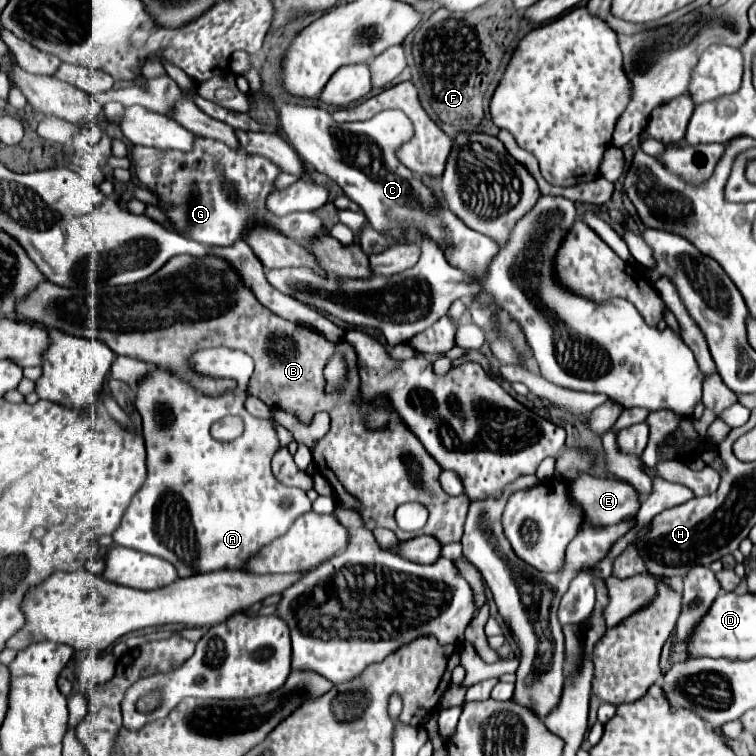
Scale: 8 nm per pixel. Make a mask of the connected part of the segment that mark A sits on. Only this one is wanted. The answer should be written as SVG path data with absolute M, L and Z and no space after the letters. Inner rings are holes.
M153 368L151 372L147 372L139 382L137 382L137 398L135 398L135 406L143 418L143 438L145 438L145 446L147 446L147 480L145 480L145 486L137 492L137 498L129 504L127 512L123 514L123 520L121 520L121 526L113 532L113 540L119 544L119 546L125 546L125 548L133 548L133 550L139 550L139 552L145 552L145 554L153 554L153 556L159 556L159 558L165 558L167 562L171 562L179 576L193 576L193 574L201 574L201 572L213 572L213 570L219 570L219 568L233 568L233 570L239 570L243 568L243 560L247 560L249 556L253 556L261 546L269 544L273 538L281 536L287 528L289 528L289 522L293 522L293 518L297 518L299 514L303 512L309 512L311 510L311 502L309 498L305 496L305 492L295 492L293 488L287 488L287 486L281 486L281 482L277 482L277 478L273 478L271 474L271 458L273 454L279 450L279 438L277 438L277 430L275 430L275 422L273 420L261 420L261 418L255 418L251 416L247 410L245 410L245 400L247 400L247 388L249 386L237 386L233 390L227 390L223 394L217 394L217 396L207 396L203 394L201 390L197 390L195 386L191 386L189 382L185 382L183 378L179 378L177 374L173 374L171 370L167 368ZM225 416L241 416L243 422L245 422L245 432L241 438L233 440L233 442L219 442L219 440L213 440L211 434L209 434L209 428L213 426L213 422L217 418L225 418Z

